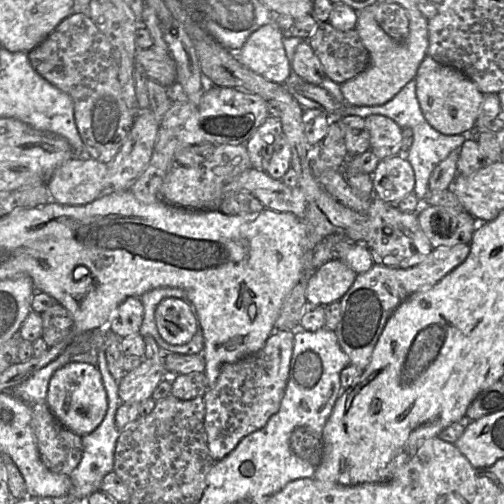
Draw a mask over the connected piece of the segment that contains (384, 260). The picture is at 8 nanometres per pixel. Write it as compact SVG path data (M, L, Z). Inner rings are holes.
M372 196L366 214L369 222L369 232L365 246L368 248L375 264L407 269L421 263L430 255L433 248L422 232L416 214L402 212L394 203L387 203L378 196Z

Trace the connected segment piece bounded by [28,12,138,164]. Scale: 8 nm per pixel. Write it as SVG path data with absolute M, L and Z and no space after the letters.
M73 13L65 18L52 33L28 53L32 67L48 82L71 96L74 118L85 146L85 156L108 164L124 144L138 114L129 108L118 79L119 62L115 50L87 13Z

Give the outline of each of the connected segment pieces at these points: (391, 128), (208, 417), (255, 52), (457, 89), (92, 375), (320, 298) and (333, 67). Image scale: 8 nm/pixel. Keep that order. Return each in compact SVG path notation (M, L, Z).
M376 114L366 117L364 120L370 134L370 151L379 160L400 154L402 129L395 121Z
M275 330L259 351L224 365L216 383L206 390L204 428L214 461L228 455L243 437L263 427L278 412L289 377L294 334L293 330Z
M273 14L273 21L253 32L236 52L239 61L265 79L283 84L291 65L283 45L283 30Z
M427 55L419 65L416 96L426 121L445 135L472 134L475 120L484 94L476 84L461 71L441 64Z
M71 361L55 371L49 382L47 405L56 418L74 433L84 436L103 421L108 397L97 365Z
M330 260L308 276L305 297L308 302L322 306L340 301L356 276L343 261Z
M319 22L308 41L326 77L337 84L354 78L370 64L369 52L355 29L342 32L328 22Z

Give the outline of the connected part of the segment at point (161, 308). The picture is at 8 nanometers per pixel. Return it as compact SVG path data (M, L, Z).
M176 297L163 299L157 305L155 321L161 337L172 345L188 343L199 328L192 305Z

